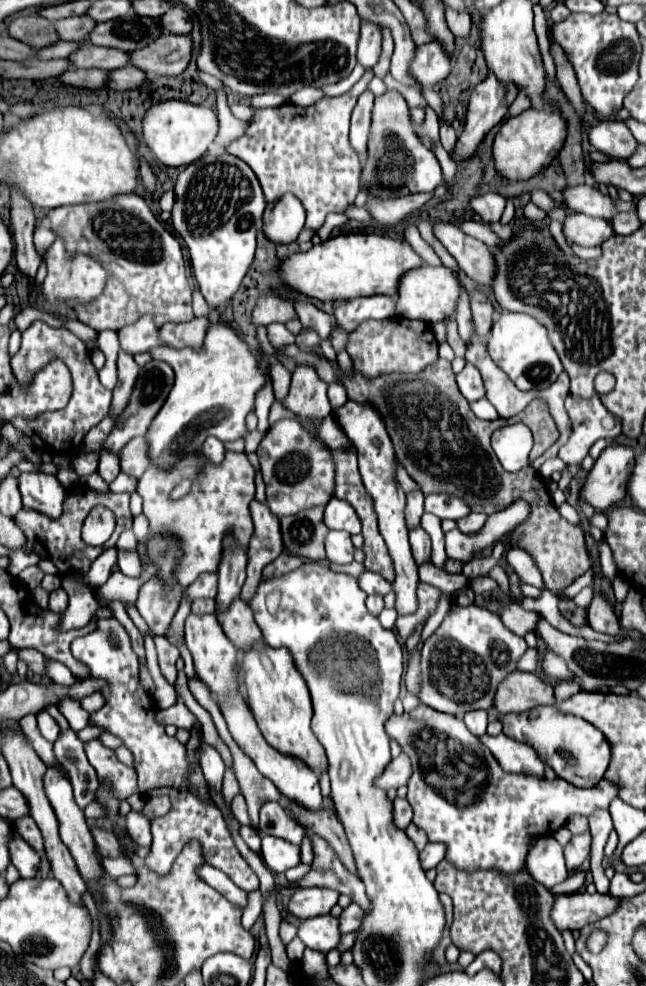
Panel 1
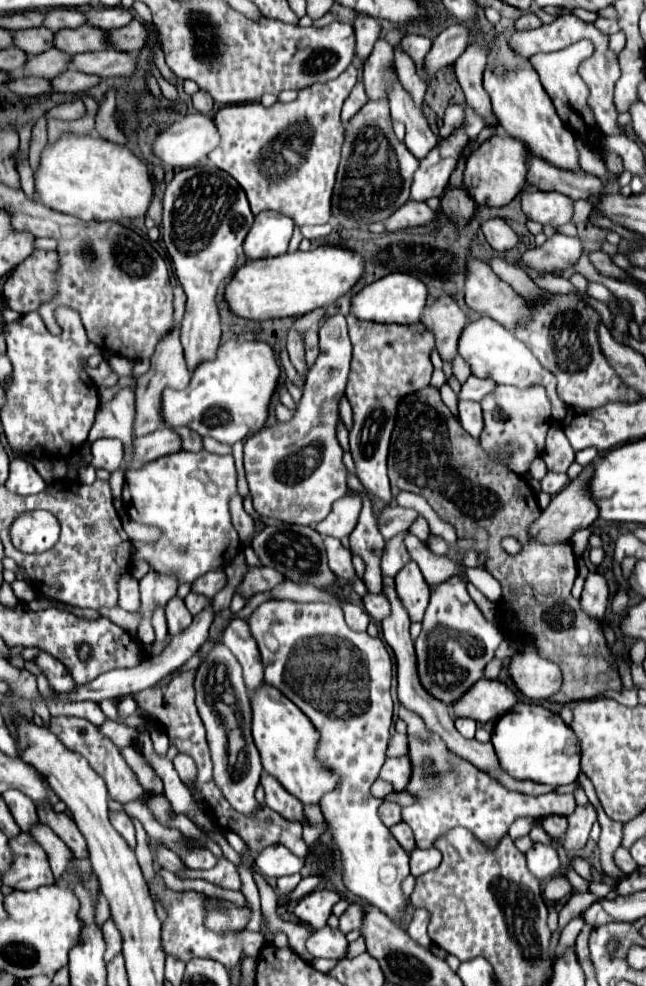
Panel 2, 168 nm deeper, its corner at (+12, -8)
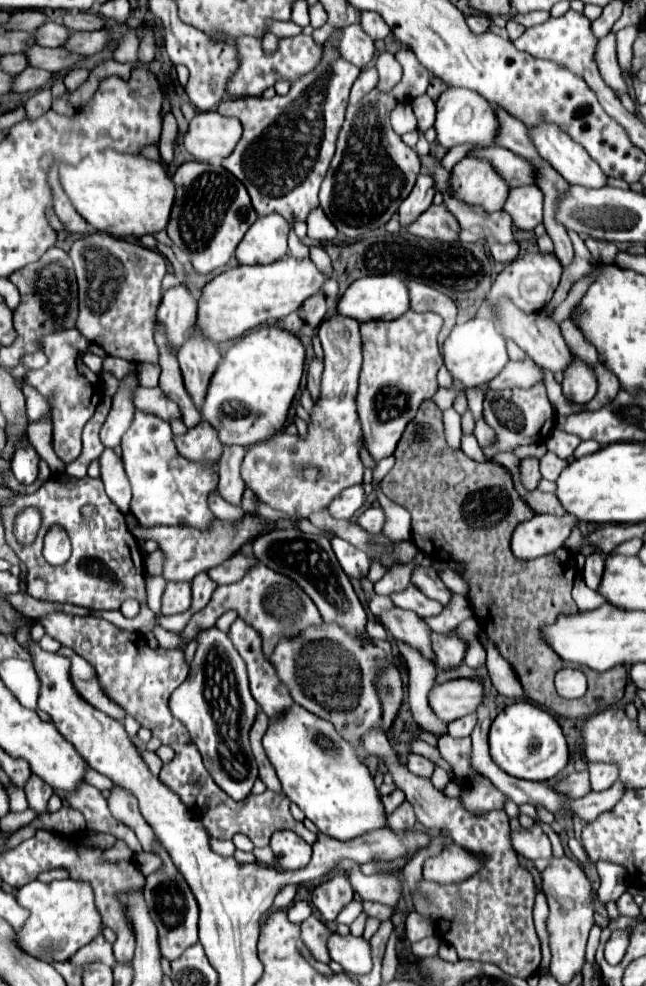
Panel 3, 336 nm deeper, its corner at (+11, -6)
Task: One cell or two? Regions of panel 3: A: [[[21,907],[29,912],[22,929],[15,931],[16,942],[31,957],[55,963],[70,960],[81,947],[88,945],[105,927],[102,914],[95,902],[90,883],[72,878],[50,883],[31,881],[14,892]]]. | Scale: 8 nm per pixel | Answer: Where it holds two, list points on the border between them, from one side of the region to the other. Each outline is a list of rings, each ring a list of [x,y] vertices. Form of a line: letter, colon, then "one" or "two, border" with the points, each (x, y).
A: one

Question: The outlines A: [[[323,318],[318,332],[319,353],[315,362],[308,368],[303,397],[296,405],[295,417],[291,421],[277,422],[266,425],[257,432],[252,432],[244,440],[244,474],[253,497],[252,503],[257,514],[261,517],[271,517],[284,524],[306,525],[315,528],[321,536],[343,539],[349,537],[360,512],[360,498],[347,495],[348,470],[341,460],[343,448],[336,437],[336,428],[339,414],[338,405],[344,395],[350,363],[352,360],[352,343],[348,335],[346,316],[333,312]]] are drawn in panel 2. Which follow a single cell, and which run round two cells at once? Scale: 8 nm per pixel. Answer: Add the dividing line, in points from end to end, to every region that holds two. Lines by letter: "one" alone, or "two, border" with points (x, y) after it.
A: two, border (346, 494), (340, 496), (332, 504), (327, 514), (313, 527)

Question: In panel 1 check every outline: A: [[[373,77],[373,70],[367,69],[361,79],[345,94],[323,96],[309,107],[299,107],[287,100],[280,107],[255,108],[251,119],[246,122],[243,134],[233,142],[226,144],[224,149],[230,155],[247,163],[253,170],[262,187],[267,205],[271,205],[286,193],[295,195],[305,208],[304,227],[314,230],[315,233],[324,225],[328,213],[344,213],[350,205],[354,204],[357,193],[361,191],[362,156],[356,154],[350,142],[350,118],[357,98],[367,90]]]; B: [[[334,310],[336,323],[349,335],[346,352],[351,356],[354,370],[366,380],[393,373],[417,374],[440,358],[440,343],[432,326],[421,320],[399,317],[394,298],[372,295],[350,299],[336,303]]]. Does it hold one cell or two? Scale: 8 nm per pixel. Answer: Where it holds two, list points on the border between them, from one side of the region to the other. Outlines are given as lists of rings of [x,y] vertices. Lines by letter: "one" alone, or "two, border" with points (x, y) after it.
A: one
B: two, border (396, 314), (394, 317), (389, 318), (368, 318), (348, 334)

